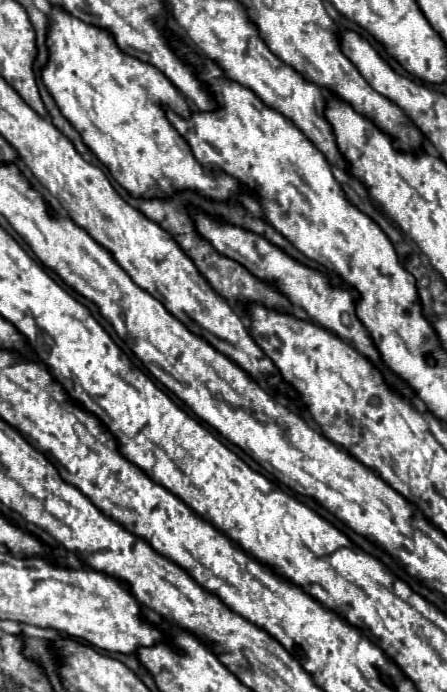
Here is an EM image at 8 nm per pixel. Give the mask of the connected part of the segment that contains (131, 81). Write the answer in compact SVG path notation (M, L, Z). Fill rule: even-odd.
M53 5L45 45L49 53L41 69L45 87L63 117L79 131L83 143L133 197L167 197L177 189L195 189L209 199L227 201L235 191L245 191L231 175L207 173L197 163L189 143L175 131L161 109L161 103L167 103L175 113L189 117L189 103L159 69L123 53L113 33L87 25Z

